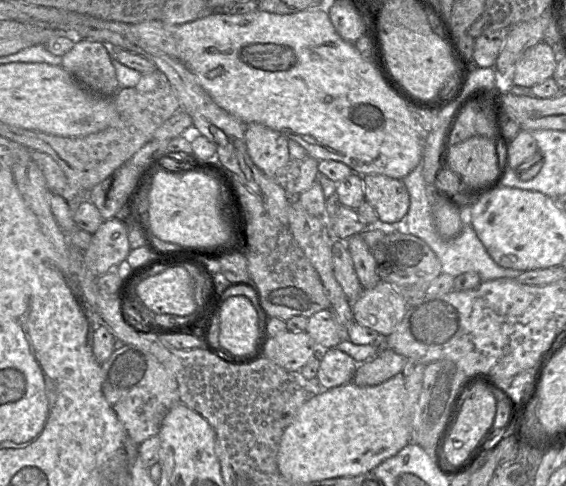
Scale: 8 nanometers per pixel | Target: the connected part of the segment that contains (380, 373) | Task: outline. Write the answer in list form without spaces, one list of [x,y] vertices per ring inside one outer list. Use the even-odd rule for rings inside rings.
[[[380,349],[378,354],[358,363],[352,382],[357,386],[376,386],[402,373],[407,358],[391,349]]]

